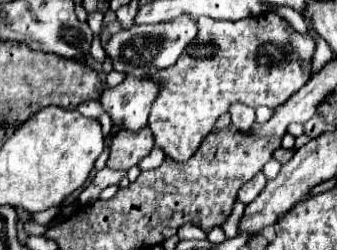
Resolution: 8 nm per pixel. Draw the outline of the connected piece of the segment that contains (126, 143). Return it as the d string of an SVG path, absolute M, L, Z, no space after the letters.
M143 128L135 134L131 134L129 130L121 130L111 140L111 156L107 160L107 166L113 170L129 170L139 160L143 160L143 156L147 156L151 148L151 130Z

